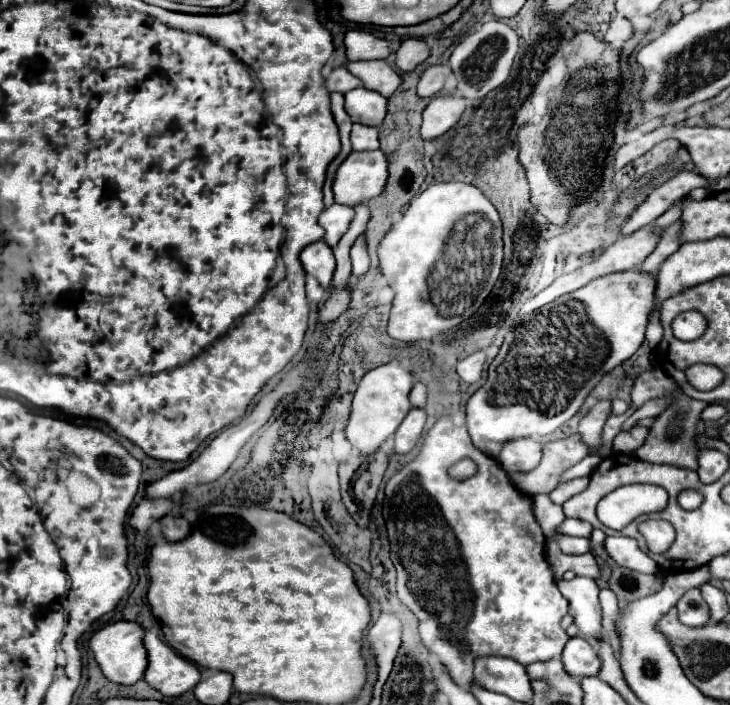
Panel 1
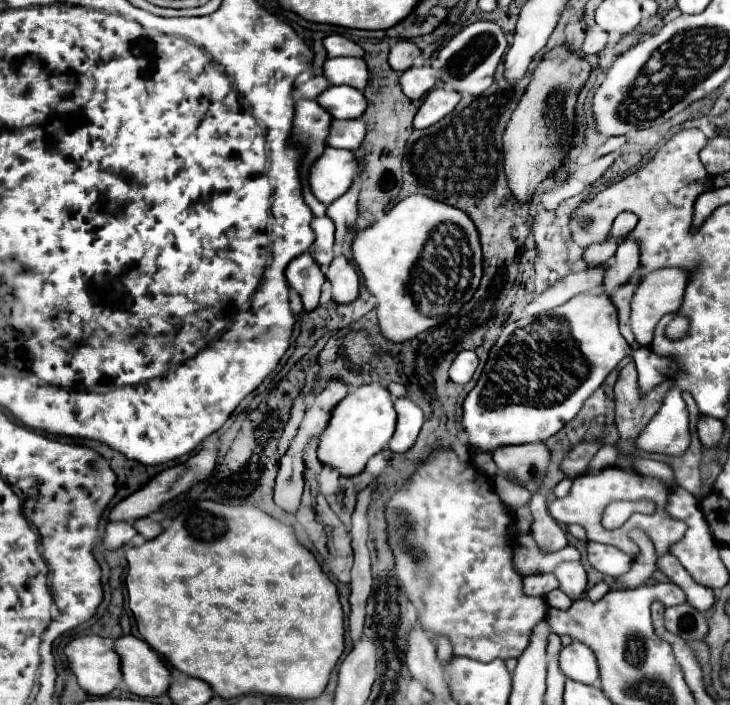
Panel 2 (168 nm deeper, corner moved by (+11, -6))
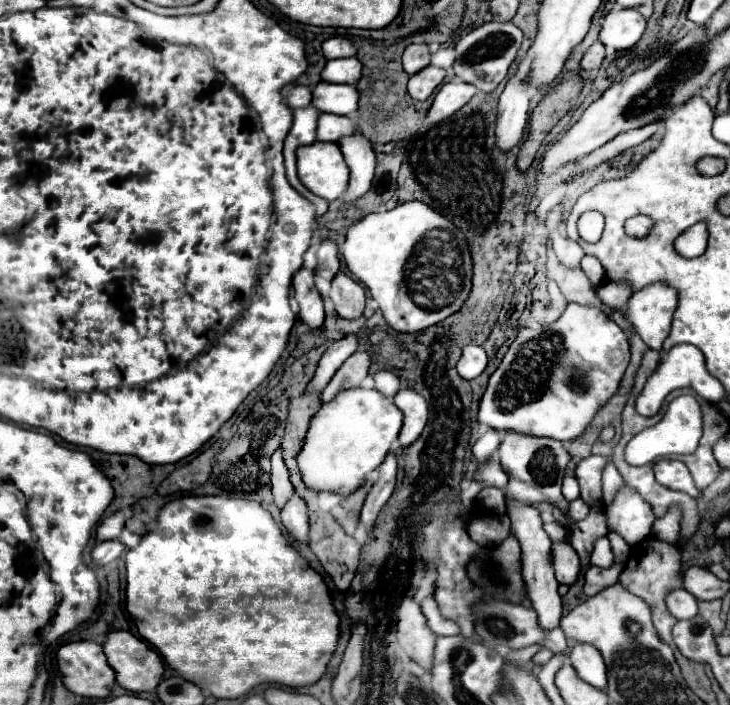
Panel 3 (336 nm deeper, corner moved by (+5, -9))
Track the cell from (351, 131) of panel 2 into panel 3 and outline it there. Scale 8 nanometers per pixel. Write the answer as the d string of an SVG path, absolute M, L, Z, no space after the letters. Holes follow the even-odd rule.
M321 114L319 116L319 128L317 128L317 140L321 142L339 142L343 136L353 136L359 132L359 126L355 120L347 116L335 116L335 114Z

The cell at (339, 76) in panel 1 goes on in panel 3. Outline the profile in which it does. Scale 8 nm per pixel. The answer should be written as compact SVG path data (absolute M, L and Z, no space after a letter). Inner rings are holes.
M293 86L293 90L287 96L287 106L289 108L305 108L311 104L313 98L313 90L309 86Z

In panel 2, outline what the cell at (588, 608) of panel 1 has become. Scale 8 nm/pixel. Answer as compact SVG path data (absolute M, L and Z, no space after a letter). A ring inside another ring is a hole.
M579 561L559 563L553 569L553 575L557 577L561 591L565 591L573 601L577 601L581 597L581 593L587 589L587 575Z

